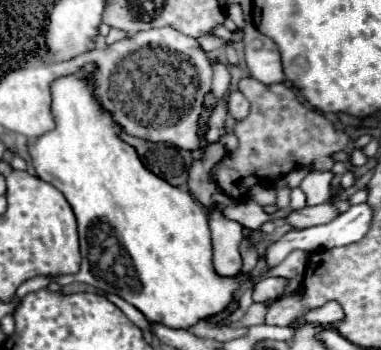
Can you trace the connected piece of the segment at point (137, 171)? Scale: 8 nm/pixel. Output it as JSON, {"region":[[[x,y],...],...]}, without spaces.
{"region":[[[87,65],[81,73],[77,75],[69,75],[69,77],[61,77],[57,79],[53,85],[51,85],[51,93],[53,93],[53,115],[55,115],[55,121],[57,121],[57,129],[41,135],[39,139],[35,139],[35,143],[29,147],[31,155],[33,155],[33,165],[35,165],[35,171],[39,175],[39,179],[51,183],[55,189],[59,189],[65,199],[69,201],[69,205],[73,207],[75,211],[75,217],[77,217],[77,225],[79,225],[79,241],[81,241],[81,257],[83,257],[83,263],[81,263],[81,269],[79,273],[75,273],[71,277],[71,281],[79,281],[79,283],[87,283],[91,287],[95,287],[97,291],[105,291],[105,293],[115,293],[119,297],[123,297],[127,303],[131,303],[133,307],[137,307],[149,321],[155,321],[155,323],[163,323],[171,329],[189,329],[193,327],[195,323],[199,321],[205,321],[205,319],[211,319],[213,315],[219,315],[221,311],[225,311],[229,307],[229,303],[233,301],[237,289],[247,281],[251,279],[251,273],[237,273],[233,277],[221,277],[215,273],[213,269],[213,245],[211,245],[211,231],[209,231],[209,225],[207,225],[207,215],[205,215],[205,209],[183,189],[177,189],[173,185],[169,185],[167,181],[159,179],[157,175],[153,175],[149,169],[143,167],[141,159],[137,157],[135,149],[127,143],[123,143],[117,135],[119,135],[119,129],[115,127],[115,123],[111,121],[111,115],[105,113],[97,99],[93,97],[93,87],[87,79],[87,75],[91,73],[91,65]]]}

